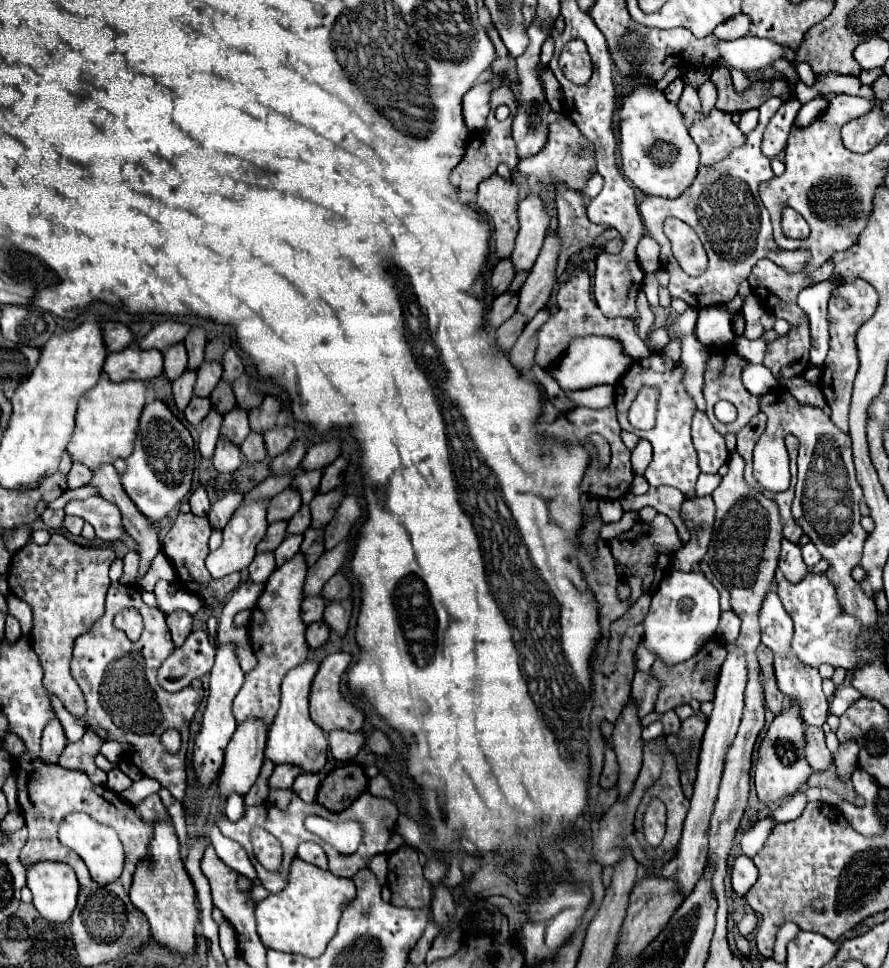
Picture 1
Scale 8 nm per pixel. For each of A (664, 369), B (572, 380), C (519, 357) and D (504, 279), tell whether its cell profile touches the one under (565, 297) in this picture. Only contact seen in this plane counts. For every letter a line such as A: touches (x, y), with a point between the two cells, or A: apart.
A: touches (642, 358)
B: touches (593, 335)
C: touches (537, 335)
D: apart

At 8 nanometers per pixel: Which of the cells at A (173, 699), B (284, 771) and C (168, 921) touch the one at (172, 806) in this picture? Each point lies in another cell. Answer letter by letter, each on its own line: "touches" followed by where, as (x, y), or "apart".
A: touches (171, 794)
B: apart
C: touches (176, 834)

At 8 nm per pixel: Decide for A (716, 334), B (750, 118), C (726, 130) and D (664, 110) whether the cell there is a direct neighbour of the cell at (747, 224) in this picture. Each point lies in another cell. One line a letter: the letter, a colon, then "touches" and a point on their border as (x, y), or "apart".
A: touches (710, 306)
B: touches (758, 118)
C: touches (726, 156)
D: touches (676, 196)

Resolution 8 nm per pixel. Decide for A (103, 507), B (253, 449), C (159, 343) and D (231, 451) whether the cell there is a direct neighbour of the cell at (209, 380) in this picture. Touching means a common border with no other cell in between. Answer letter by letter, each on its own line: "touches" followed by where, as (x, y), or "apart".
A: apart
B: apart
C: apart
D: apart

